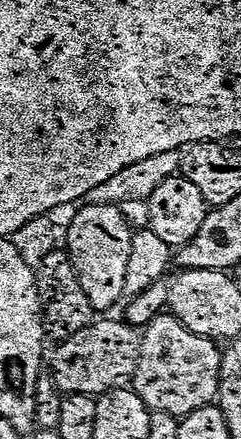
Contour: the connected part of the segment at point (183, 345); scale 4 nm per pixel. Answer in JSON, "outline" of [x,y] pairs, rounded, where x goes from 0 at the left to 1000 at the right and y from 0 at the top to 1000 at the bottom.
{"outline":[[[672,711],[593,752],[585,772],[585,818],[568,825],[568,852],[544,872],[593,920],[618,925],[631,938],[693,938],[718,952],[755,957],[784,943],[826,938],[851,925],[888,923],[905,900],[884,893],[884,879],[917,879],[921,790],[888,772],[846,770],[780,752],[714,713]]]}

